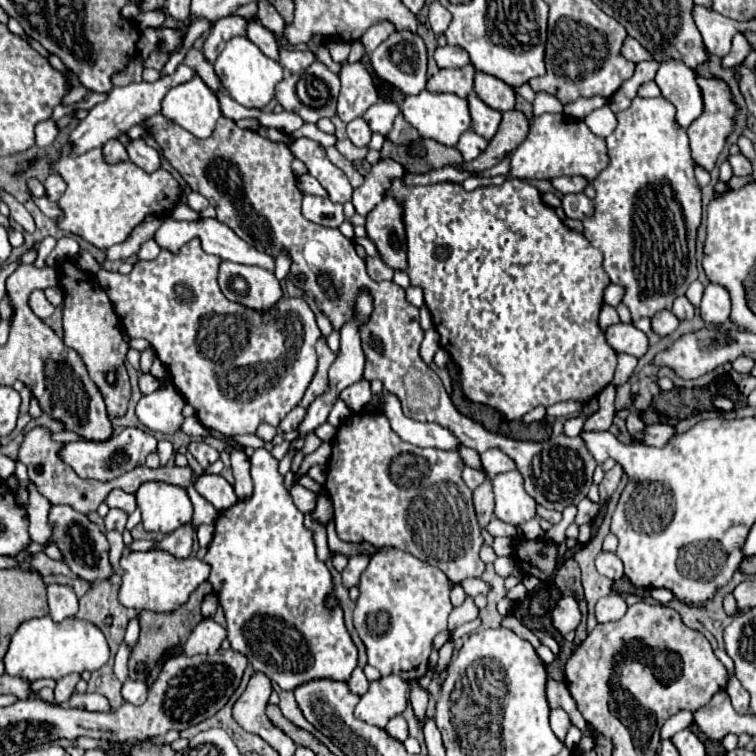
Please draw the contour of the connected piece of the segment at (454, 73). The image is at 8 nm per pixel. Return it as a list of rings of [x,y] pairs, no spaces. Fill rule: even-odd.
[[[469,64],[457,70],[439,70],[435,76],[429,78],[427,90],[429,92],[451,92],[465,98],[473,90],[473,76],[475,68]]]

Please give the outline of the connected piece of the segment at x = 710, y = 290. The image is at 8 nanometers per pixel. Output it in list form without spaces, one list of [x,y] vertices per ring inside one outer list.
[[[709,282],[701,300],[701,318],[709,324],[723,324],[731,312],[731,296],[721,284]]]

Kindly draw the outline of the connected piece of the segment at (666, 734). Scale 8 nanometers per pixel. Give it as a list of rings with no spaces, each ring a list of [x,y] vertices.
[[[681,710],[681,712],[673,714],[673,716],[665,722],[665,726],[663,726],[663,730],[661,730],[661,738],[663,738],[663,740],[673,738],[673,734],[677,734],[679,730],[689,728],[691,724],[693,724],[693,712]]]

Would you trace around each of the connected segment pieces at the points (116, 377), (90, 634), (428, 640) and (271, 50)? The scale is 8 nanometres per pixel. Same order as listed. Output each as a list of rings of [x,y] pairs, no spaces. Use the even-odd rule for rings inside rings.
[[[67,260],[59,266],[61,272],[61,288],[65,292],[63,298],[63,342],[65,346],[73,348],[83,364],[87,366],[87,372],[91,380],[97,384],[109,416],[125,416],[127,402],[131,398],[131,386],[129,376],[125,370],[125,354],[129,350],[129,344],[123,340],[119,332],[119,318],[113,312],[111,300],[105,292],[95,292],[91,276],[81,272],[75,262]]]
[[[49,616],[33,618],[23,622],[11,638],[7,656],[3,658],[9,676],[19,676],[25,680],[53,678],[59,680],[71,672],[93,672],[99,670],[109,660],[109,646],[103,632],[79,618],[65,618],[63,622],[53,622]]]
[[[391,548],[391,550],[379,550],[371,556],[367,570],[361,574],[359,590],[361,596],[353,612],[353,622],[355,630],[359,632],[359,638],[367,648],[369,664],[377,668],[381,676],[399,672],[399,676],[407,682],[425,676],[429,666],[429,654],[433,650],[433,638],[447,628],[447,616],[453,610],[449,602],[449,590],[451,590],[449,578],[437,566],[421,562],[419,558],[403,550]]]
[[[249,22],[249,28],[245,28],[245,36],[269,58],[277,60],[279,58],[279,52],[277,52],[277,42],[275,42],[275,36],[263,28],[259,22]]]

